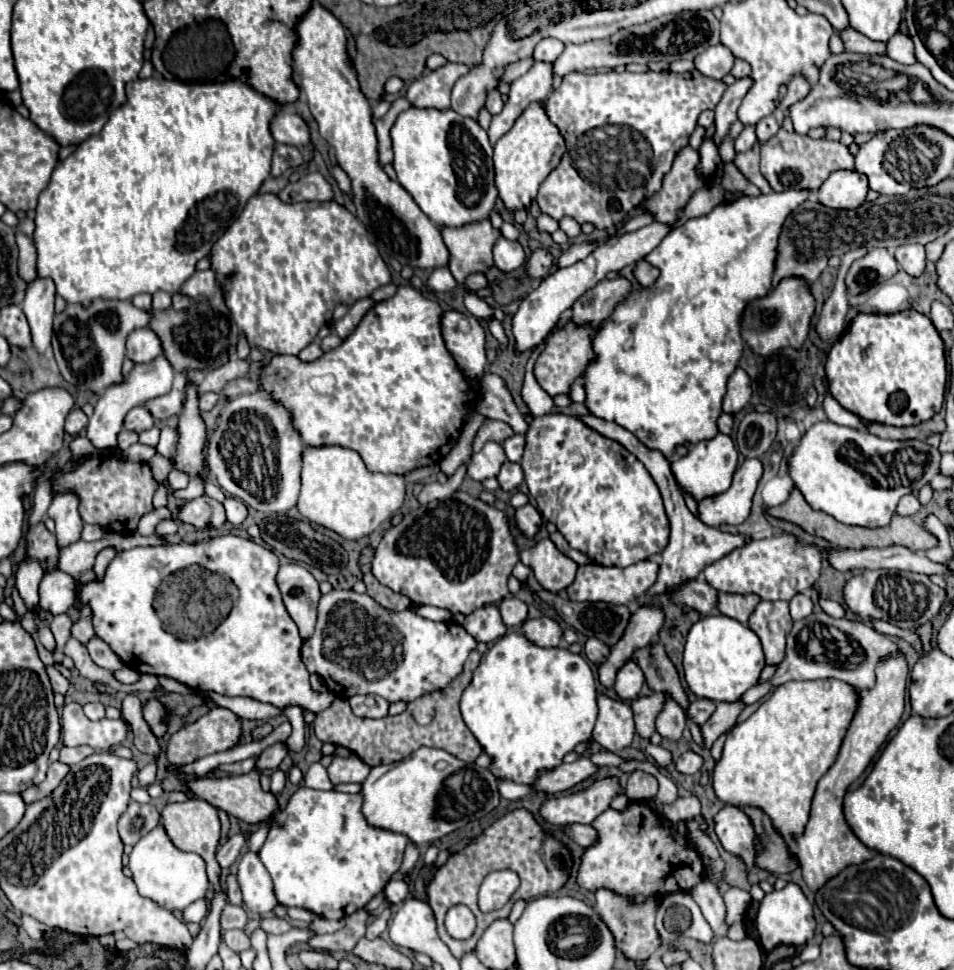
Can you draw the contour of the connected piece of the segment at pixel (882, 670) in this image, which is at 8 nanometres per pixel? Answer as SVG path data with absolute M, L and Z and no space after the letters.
M904 654L884 660L880 668L876 668L876 686L868 692L858 690L860 694L860 704L858 712L848 728L848 734L842 742L838 760L832 764L832 768L820 778L814 800L812 800L812 810L810 810L810 820L804 828L804 834L798 836L798 860L802 864L802 876L806 886L812 892L818 892L830 878L840 874L846 866L850 864L862 864L874 856L870 848L866 848L848 828L842 812L842 800L848 790L848 786L862 776L870 760L878 754L880 746L886 742L890 730L894 730L900 722L900 716L904 712L904 696L906 696L906 678L908 678L908 668Z

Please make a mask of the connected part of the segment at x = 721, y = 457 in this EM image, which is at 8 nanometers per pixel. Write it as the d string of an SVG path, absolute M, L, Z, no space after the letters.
M718 432L714 438L694 444L684 458L672 464L672 472L684 492L690 492L694 500L702 500L704 496L724 492L732 482L732 472L736 470L736 466L738 466L738 452L734 448L732 438Z

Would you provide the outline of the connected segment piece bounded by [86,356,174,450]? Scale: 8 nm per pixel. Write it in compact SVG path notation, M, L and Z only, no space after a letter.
M158 356L156 360L152 360L148 364L136 364L136 368L124 378L122 384L114 384L112 388L106 388L106 392L100 396L100 400L94 406L94 414L86 426L86 438L96 448L102 448L102 450L114 448L116 436L122 430L122 422L124 422L124 416L128 414L128 410L144 404L150 398L168 394L172 388L172 380L174 380L174 368L170 366L170 362L164 356Z

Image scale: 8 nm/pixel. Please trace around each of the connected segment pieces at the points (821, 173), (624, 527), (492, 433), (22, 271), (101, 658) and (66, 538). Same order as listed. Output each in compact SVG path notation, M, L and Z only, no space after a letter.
M784 128L778 130L768 142L762 144L762 158L760 158L760 172L768 180L774 192L784 192L792 188L808 188L818 190L820 184L834 172L834 170L852 170L854 156L848 152L846 146L840 142L828 140L814 140L808 136L800 136L796 132L788 132Z
M546 414L534 418L526 432L522 470L542 516L554 522L568 544L588 554L592 562L622 568L660 554L664 544L668 544L668 518L660 500L660 490L650 472L620 442L598 434L580 418L568 414Z
M486 420L486 424L478 430L476 440L474 440L474 452L480 452L480 448L492 440L498 444L504 444L504 440L508 440L514 434L514 430L506 424L506 422L498 422L498 420Z
M16 232L16 242L20 248L20 258L18 258L18 276L30 284L36 278L36 250L32 244L32 238L28 238L22 232Z
M92 636L90 642L86 644L86 648L88 648L92 660L94 660L98 666L102 666L102 668L106 668L106 670L112 670L112 672L124 668L124 662L120 660L120 656L116 656L116 654L112 652L112 648L110 648L102 638Z
M72 492L54 496L54 500L48 508L48 516L56 522L58 544L72 544L72 542L80 540L84 522L80 520L78 500L76 500L76 496L72 496Z

